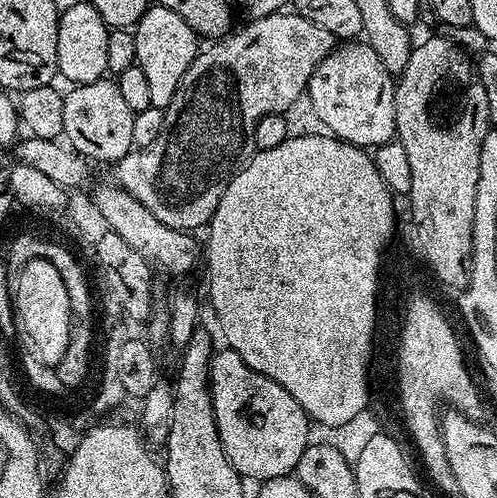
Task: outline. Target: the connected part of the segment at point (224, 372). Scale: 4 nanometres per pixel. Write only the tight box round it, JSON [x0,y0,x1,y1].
[210,349,313,480]

